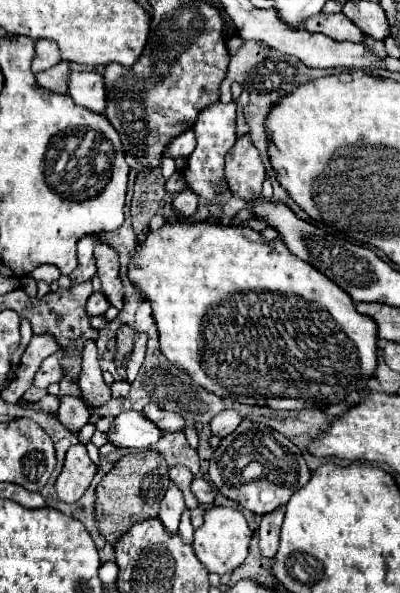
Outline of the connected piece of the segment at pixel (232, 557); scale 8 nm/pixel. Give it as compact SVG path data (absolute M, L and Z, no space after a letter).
M213 506L207 508L203 514L203 526L195 530L195 540L193 540L193 550L201 564L219 576L235 570L237 566L243 564L247 558L247 548L251 542L251 530L247 526L245 516L237 508L223 508L223 506Z

